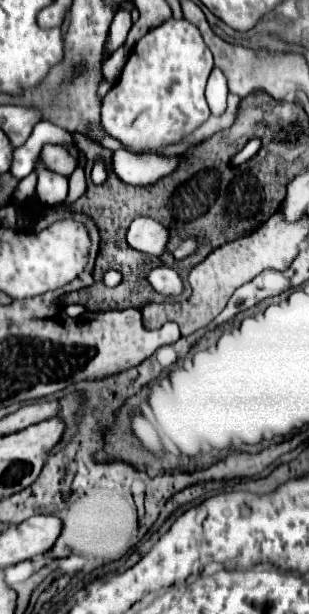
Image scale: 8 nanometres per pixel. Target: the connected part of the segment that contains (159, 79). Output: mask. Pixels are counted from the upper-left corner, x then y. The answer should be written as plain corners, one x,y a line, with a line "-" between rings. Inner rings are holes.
171,16
133,46
121,80
105,94
105,106
101,108
105,130
131,152
149,152
179,142
209,118
205,82
211,68
213,54
197,32
197,26
185,18
177,20

